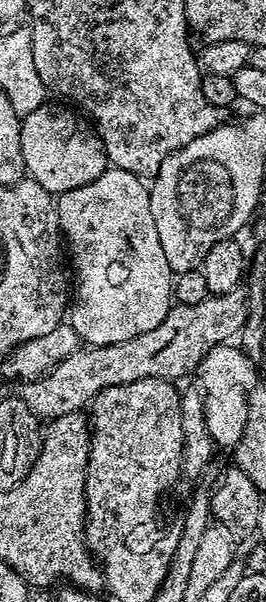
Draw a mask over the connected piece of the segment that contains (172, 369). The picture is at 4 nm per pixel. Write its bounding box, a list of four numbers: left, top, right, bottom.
[18,288,248,417]

